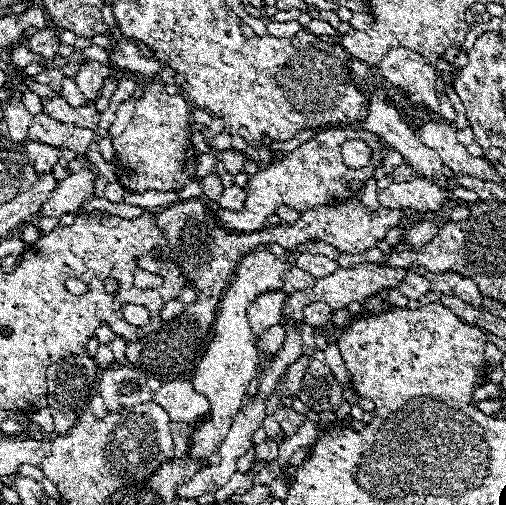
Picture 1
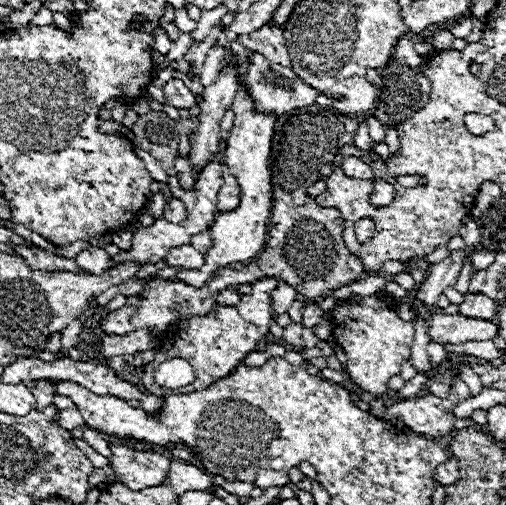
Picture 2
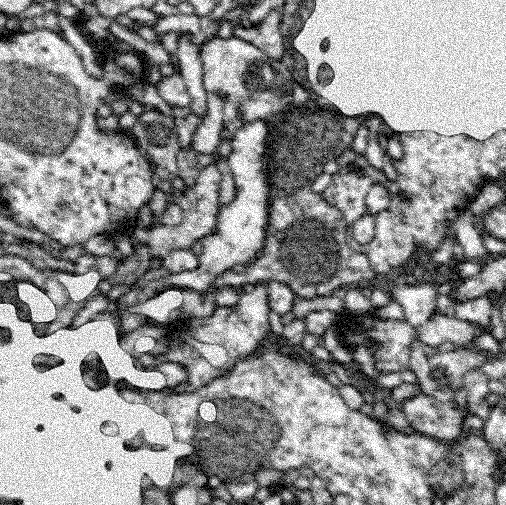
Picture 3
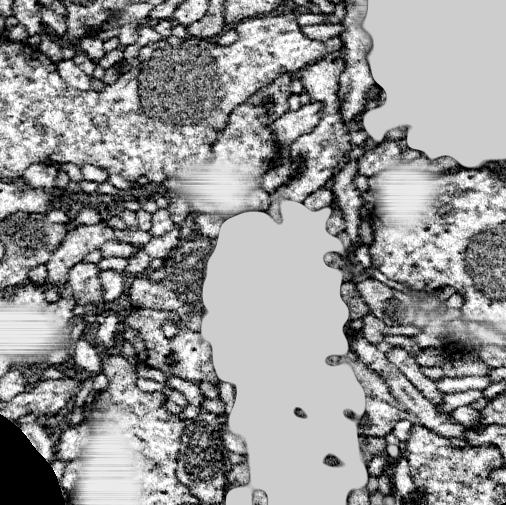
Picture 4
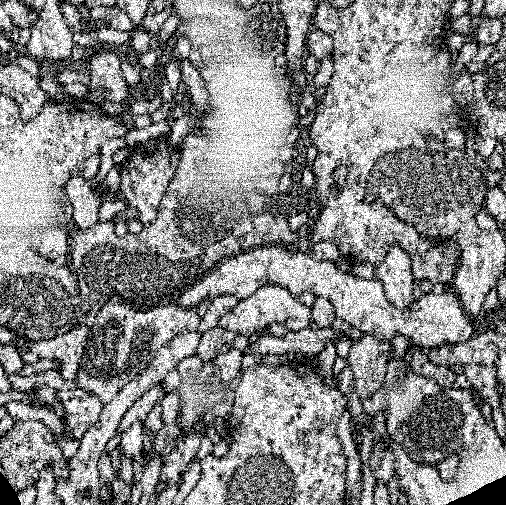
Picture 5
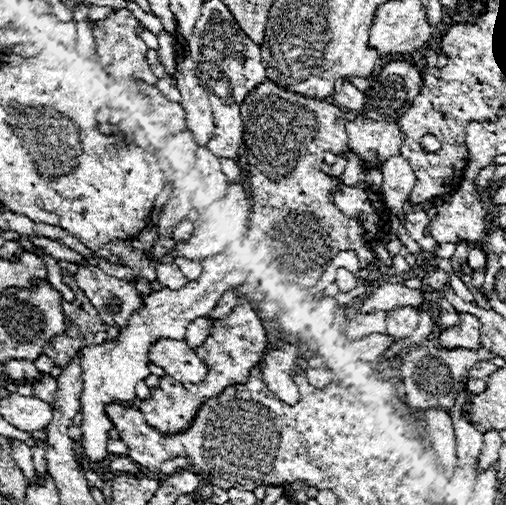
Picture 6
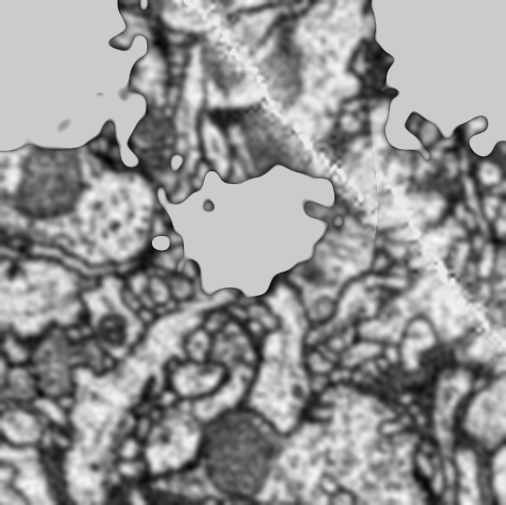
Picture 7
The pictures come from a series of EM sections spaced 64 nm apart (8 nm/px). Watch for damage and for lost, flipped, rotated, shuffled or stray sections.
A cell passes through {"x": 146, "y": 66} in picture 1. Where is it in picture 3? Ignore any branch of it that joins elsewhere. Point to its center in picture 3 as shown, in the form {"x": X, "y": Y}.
{"x": 426, "y": 415}

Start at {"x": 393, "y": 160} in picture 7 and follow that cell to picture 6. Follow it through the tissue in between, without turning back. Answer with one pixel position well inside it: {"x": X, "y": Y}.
{"x": 399, "y": 180}

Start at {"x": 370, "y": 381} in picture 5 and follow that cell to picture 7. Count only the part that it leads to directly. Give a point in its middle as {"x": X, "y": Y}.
{"x": 117, "y": 328}

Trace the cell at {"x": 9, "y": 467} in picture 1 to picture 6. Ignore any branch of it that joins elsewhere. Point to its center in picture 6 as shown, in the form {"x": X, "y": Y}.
{"x": 400, "y": 28}

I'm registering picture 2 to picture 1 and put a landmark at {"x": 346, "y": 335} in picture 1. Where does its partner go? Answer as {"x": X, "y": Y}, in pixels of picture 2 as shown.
{"x": 144, "y": 192}

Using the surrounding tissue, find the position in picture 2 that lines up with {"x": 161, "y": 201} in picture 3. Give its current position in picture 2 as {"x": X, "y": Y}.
{"x": 161, "y": 201}

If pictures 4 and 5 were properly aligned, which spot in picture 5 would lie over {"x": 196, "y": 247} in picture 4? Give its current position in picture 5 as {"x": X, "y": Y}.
{"x": 244, "y": 203}

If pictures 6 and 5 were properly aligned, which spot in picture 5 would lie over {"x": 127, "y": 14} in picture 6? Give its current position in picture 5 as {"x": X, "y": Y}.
{"x": 124, "y": 461}

